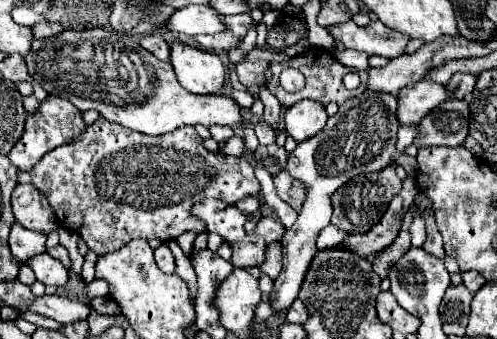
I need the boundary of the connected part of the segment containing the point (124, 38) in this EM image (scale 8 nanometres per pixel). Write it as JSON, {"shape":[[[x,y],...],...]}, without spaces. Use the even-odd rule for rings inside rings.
{"shape":[[[86,29],[86,31],[66,31],[60,37],[34,39],[30,53],[24,57],[28,65],[28,73],[34,81],[38,81],[50,95],[66,97],[76,105],[78,111],[96,109],[108,121],[114,121],[126,129],[140,131],[146,135],[162,135],[168,131],[176,131],[182,125],[236,125],[242,123],[240,107],[234,99],[224,95],[192,95],[184,87],[178,85],[174,69],[170,63],[158,61],[152,53],[142,49],[126,33],[110,31],[110,29]]]}

